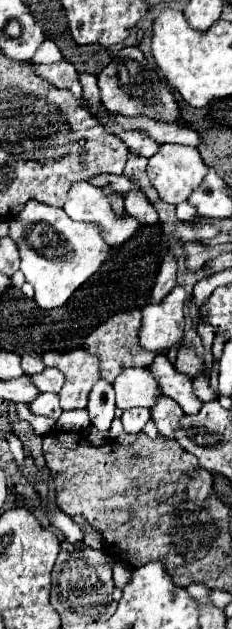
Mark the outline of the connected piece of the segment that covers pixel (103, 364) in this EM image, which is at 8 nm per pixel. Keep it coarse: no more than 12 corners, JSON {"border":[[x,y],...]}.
{"border":[[140,310],[114,314],[88,336],[110,384],[154,358],[136,344]]}

